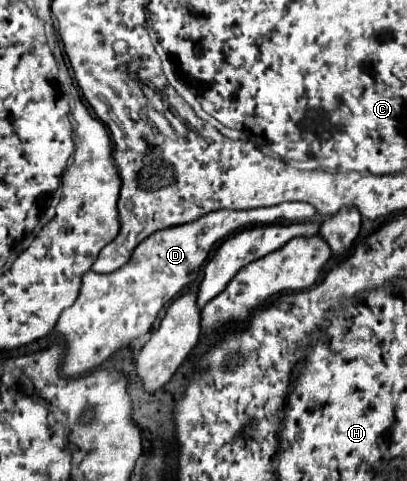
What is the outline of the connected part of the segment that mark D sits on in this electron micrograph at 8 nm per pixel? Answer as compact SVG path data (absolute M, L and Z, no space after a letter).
M284 202L280 206L256 210L214 210L212 214L204 214L204 218L198 218L196 222L188 222L184 226L170 226L148 236L134 250L130 262L114 274L86 272L82 278L82 290L78 300L62 312L56 324L56 332L60 332L68 344L68 352L64 358L64 374L84 374L100 366L108 356L130 344L134 338L146 334L152 328L162 306L196 278L190 274L200 270L202 262L208 258L216 242L224 240L226 236L244 226L274 224L276 220L306 222L314 214L316 210L312 210L312 206L304 202Z

